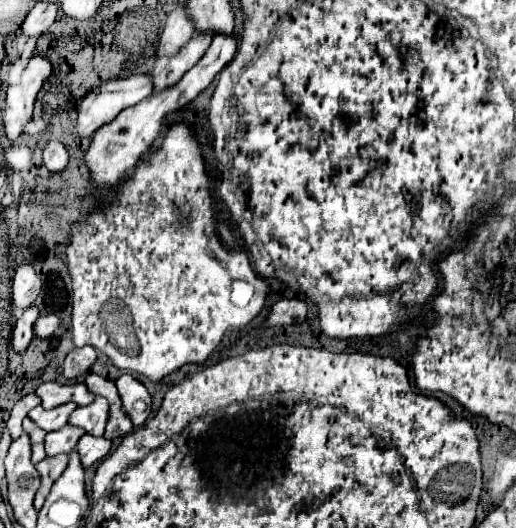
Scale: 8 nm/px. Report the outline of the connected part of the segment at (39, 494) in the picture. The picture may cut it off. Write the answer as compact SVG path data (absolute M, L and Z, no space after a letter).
M68 455L46 457L44 461L40 461L40 463L36 465L36 471L40 473L40 479L42 479L42 483L40 483L38 491L36 491L36 497L34 497L34 507L36 507L36 511L42 509L46 497L48 497L48 491L52 489L54 481L64 473L66 465L68 465Z

